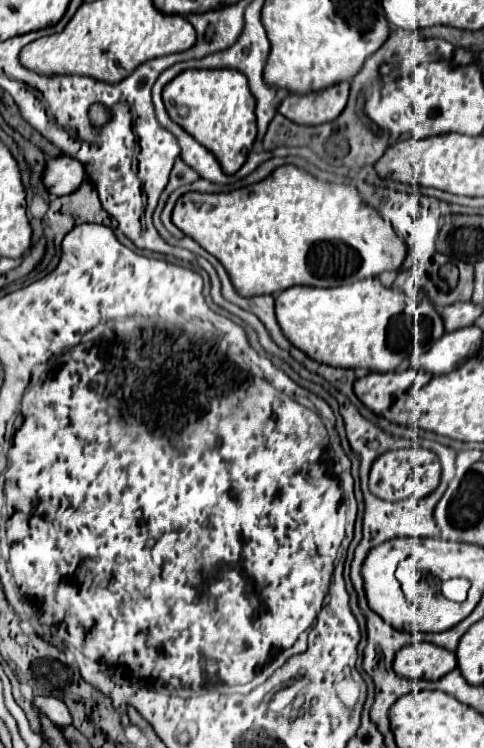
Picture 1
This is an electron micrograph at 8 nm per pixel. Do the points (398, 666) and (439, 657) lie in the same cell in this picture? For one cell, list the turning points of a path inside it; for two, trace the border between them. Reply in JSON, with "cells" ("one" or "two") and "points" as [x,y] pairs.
{"cells":"one","points":[[401,660],[430,649]]}

